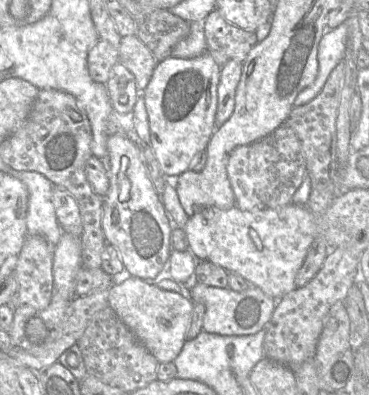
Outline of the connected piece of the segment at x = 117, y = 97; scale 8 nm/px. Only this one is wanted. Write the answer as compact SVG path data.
M120 61L114 65L105 85L115 113L122 115L133 111L139 91L134 75Z

